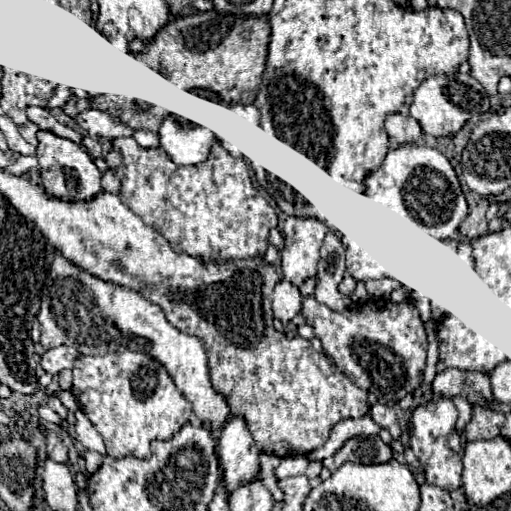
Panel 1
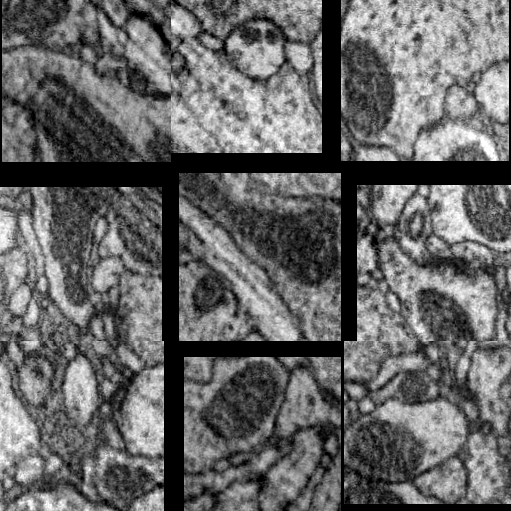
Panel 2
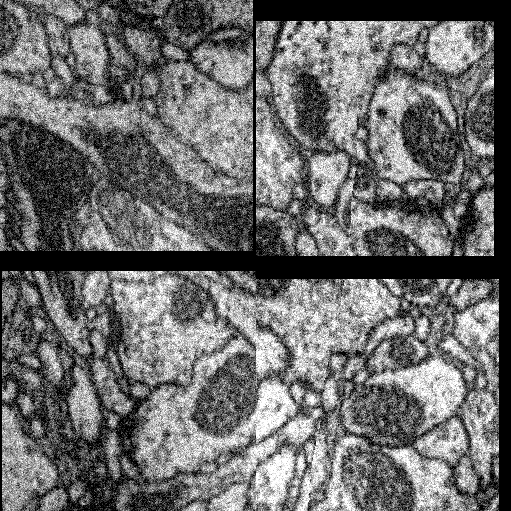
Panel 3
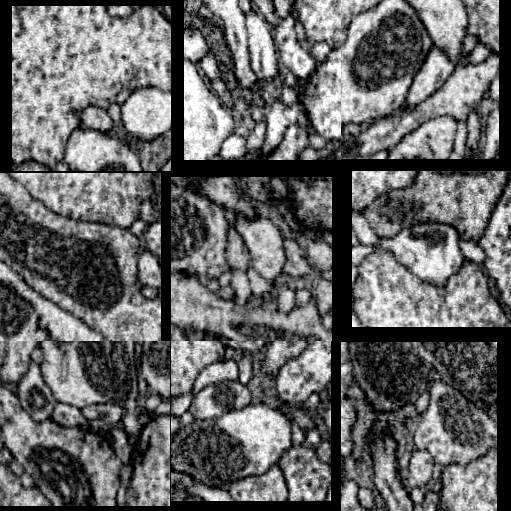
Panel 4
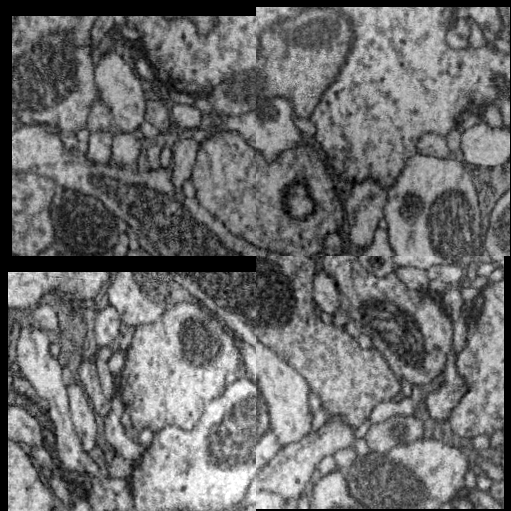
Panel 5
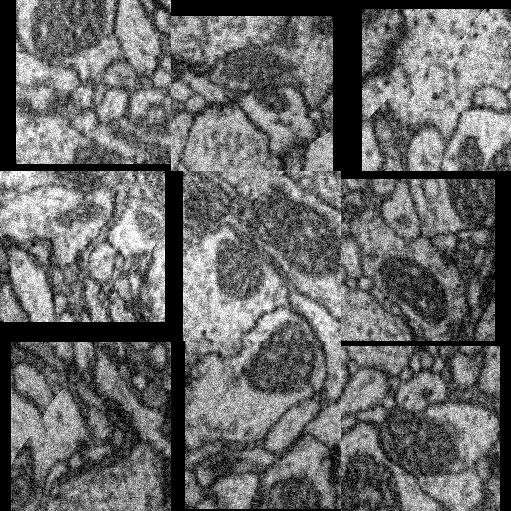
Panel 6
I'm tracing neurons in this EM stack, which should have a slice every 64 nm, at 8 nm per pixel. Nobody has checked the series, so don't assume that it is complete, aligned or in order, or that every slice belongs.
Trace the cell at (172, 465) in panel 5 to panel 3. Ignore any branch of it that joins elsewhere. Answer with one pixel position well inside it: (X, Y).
(175, 431)

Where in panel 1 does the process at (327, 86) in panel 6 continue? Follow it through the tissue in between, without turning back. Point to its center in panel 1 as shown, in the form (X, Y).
(207, 51)

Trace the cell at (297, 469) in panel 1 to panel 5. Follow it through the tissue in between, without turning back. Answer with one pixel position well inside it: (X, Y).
(257, 458)

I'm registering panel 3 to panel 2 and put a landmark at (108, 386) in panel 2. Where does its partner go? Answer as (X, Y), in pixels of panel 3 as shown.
(114, 415)

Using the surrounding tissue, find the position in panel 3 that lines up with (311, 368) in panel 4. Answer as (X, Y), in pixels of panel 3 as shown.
(487, 316)

